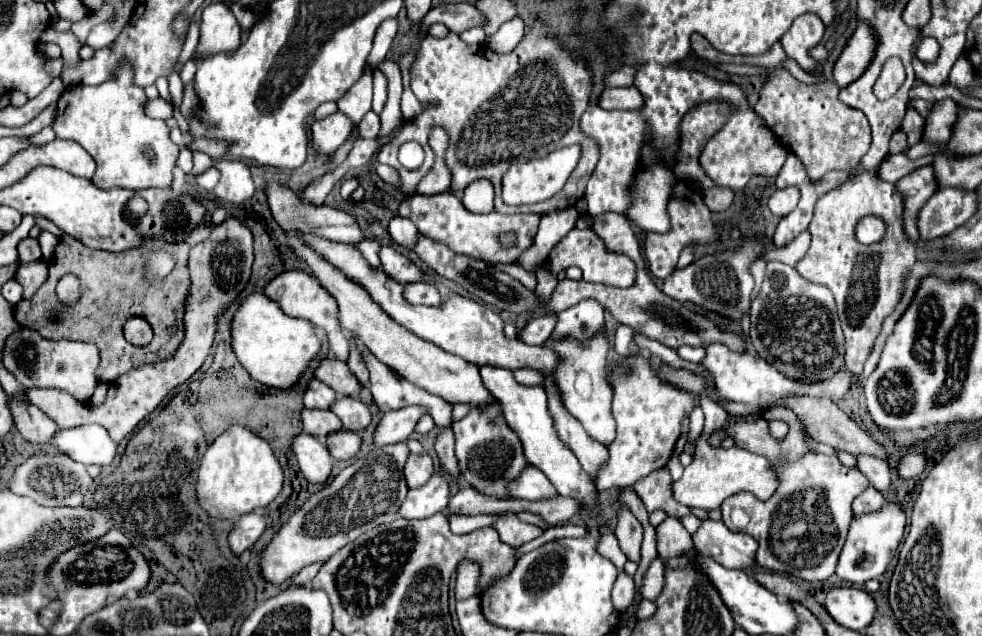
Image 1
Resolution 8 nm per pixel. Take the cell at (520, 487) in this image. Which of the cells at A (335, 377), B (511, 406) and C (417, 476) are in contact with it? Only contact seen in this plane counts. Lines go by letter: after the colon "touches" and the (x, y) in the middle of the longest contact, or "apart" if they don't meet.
A: apart
B: touches (545, 476)
C: apart

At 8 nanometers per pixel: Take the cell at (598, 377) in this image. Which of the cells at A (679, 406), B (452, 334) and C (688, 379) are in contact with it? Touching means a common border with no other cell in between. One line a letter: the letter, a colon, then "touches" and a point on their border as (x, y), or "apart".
A: touches (610, 406)
B: touches (553, 352)
C: apart

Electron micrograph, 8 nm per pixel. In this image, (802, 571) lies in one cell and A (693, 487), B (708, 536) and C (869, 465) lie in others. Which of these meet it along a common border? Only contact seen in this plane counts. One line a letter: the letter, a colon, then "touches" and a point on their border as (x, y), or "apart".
A: touches (753, 493)
B: touches (757, 546)
C: touches (864, 475)

